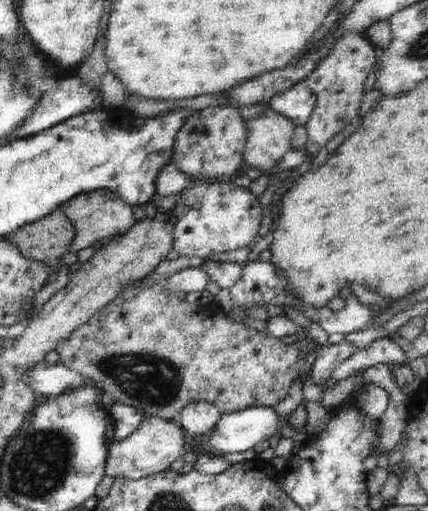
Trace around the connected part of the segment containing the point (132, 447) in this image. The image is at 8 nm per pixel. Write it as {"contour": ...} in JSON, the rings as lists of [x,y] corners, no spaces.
{"contour":[[[145,416],[145,420],[124,440],[114,441],[110,445],[105,464],[105,475],[123,476],[130,480],[140,480],[166,470],[178,458],[184,456],[184,435],[182,426],[175,421],[156,416]]]}

